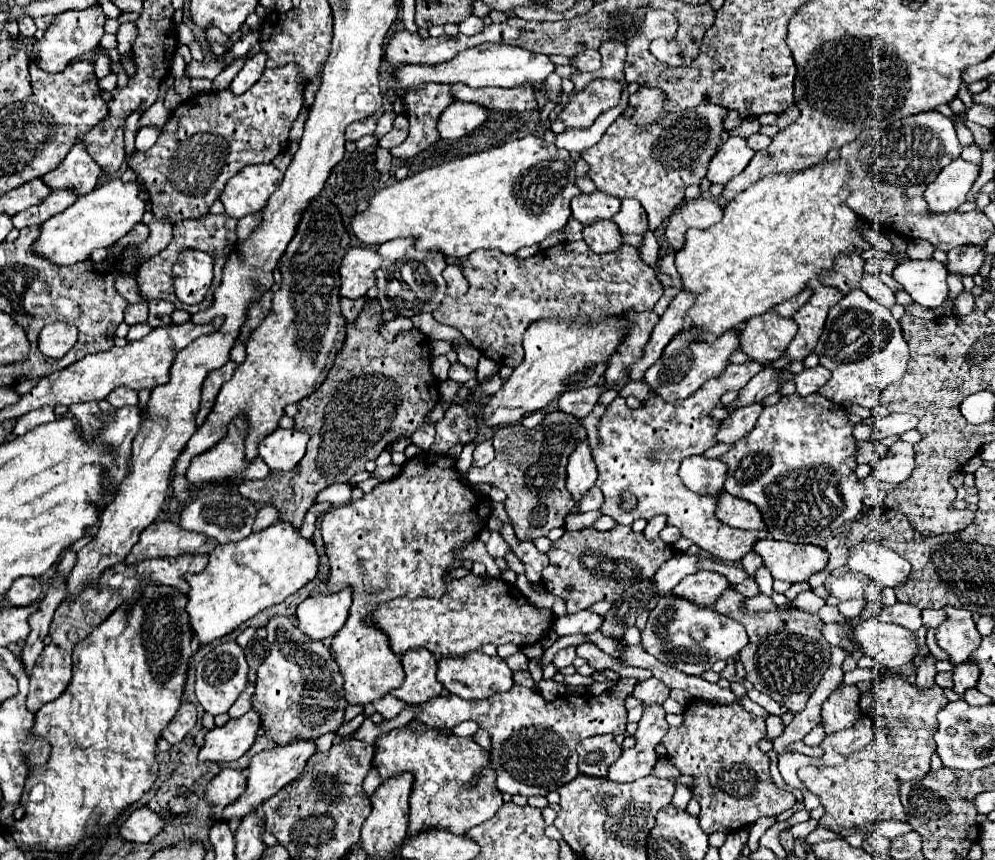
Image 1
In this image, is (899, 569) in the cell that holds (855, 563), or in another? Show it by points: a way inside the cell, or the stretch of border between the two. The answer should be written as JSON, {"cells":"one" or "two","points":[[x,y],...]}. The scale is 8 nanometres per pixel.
{"cells":"one","points":[[878,566]]}

